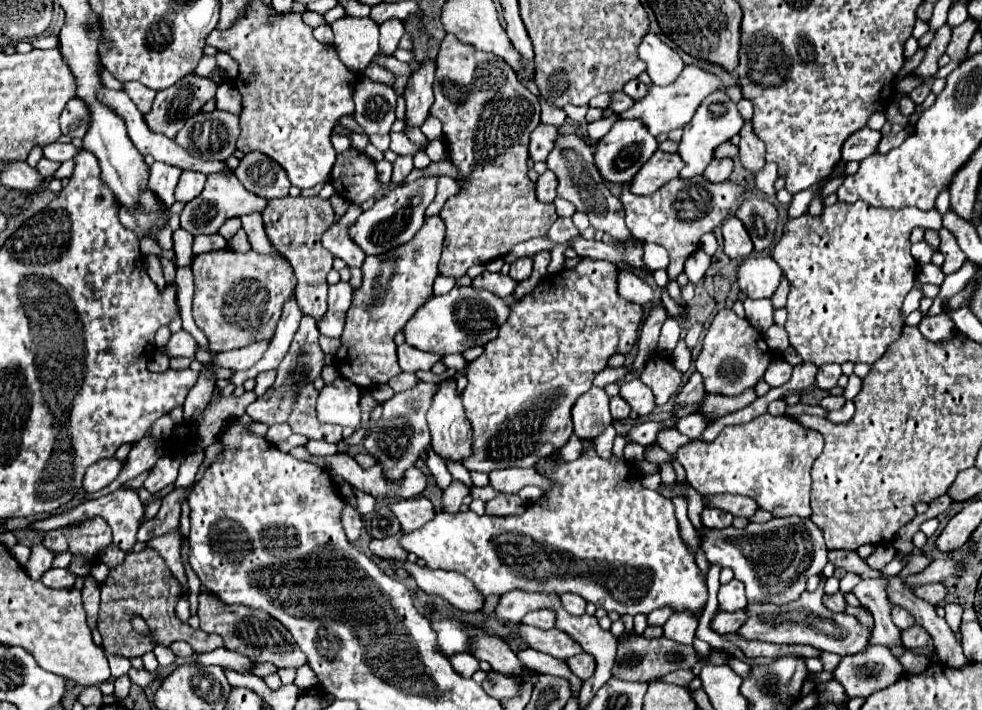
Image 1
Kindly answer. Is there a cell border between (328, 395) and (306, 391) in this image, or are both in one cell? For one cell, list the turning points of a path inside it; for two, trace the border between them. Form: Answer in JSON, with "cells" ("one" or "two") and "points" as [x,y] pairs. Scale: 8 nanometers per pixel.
{"cells":"two","points":[[318,391],[318,398],[316,403],[317,418],[320,419],[321,422],[339,425],[342,426],[342,428]]}

